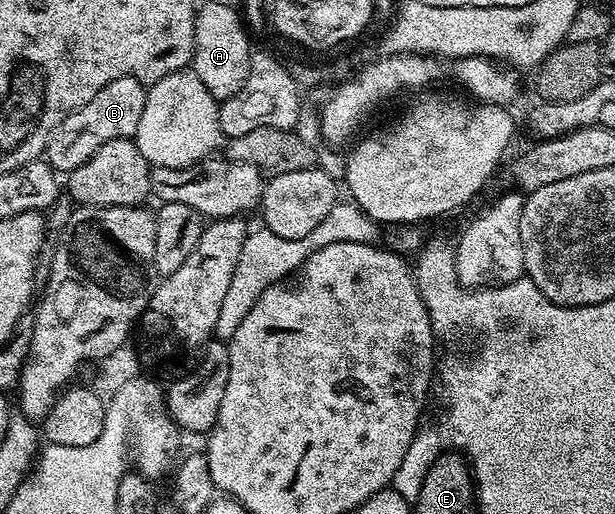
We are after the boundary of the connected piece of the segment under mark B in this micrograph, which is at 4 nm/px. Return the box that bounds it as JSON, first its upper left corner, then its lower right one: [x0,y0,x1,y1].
[46,75,147,173]

